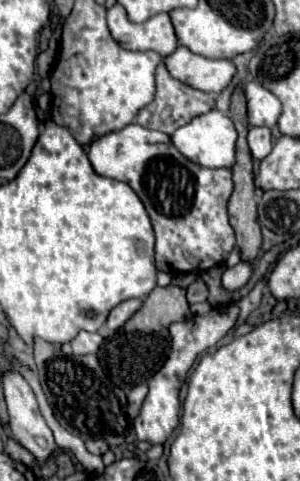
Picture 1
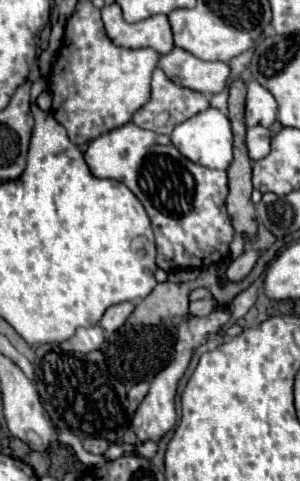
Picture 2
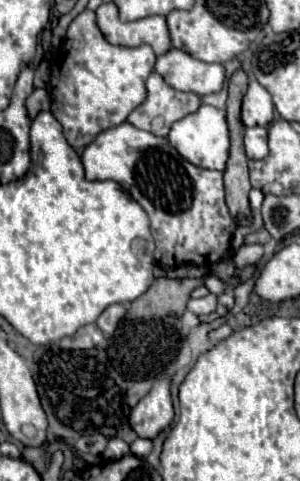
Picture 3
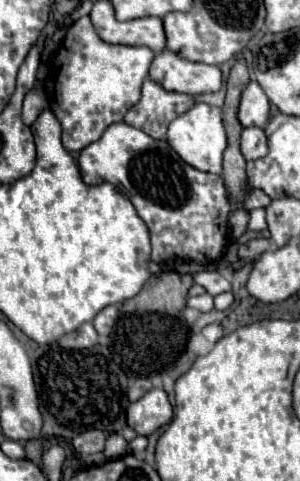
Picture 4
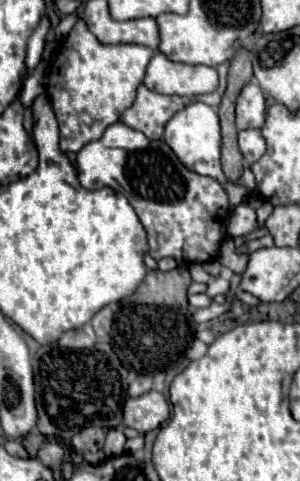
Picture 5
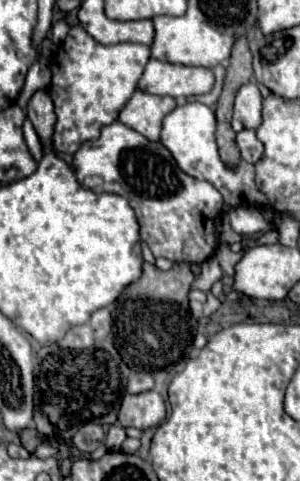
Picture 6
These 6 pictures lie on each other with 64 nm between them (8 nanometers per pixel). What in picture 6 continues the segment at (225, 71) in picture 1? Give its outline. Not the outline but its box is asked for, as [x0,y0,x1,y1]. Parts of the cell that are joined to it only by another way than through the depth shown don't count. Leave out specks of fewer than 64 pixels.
[138,58,214,98]

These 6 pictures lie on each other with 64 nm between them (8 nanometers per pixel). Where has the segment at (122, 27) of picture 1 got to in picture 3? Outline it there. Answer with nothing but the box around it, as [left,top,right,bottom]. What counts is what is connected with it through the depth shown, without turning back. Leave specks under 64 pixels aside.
[96,4,170,56]

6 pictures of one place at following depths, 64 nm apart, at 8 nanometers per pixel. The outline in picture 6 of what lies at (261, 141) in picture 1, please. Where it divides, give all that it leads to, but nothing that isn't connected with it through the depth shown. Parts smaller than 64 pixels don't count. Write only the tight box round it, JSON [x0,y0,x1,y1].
[236,130,264,164]

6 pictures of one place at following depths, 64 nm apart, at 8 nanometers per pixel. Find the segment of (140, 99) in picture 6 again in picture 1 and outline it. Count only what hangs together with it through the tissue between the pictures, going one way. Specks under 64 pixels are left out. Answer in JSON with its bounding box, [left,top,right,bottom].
[136,62,214,134]

